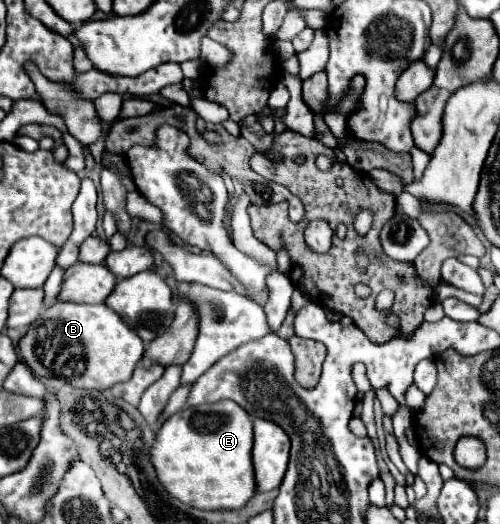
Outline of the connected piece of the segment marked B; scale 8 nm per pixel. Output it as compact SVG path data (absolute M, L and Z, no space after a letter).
M59 301L41 311L39 319L31 323L19 351L35 377L59 377L81 389L111 389L133 375L135 365L143 357L145 343L105 303L79 305Z

